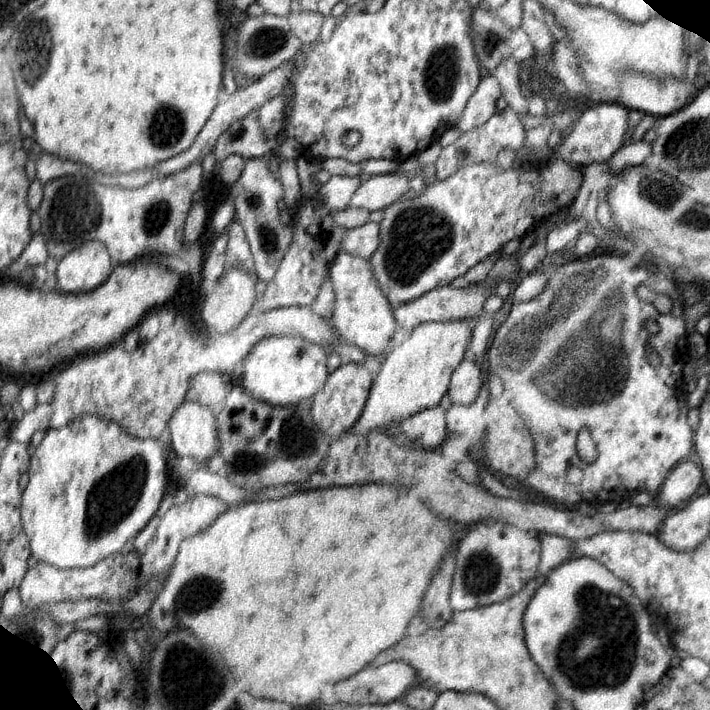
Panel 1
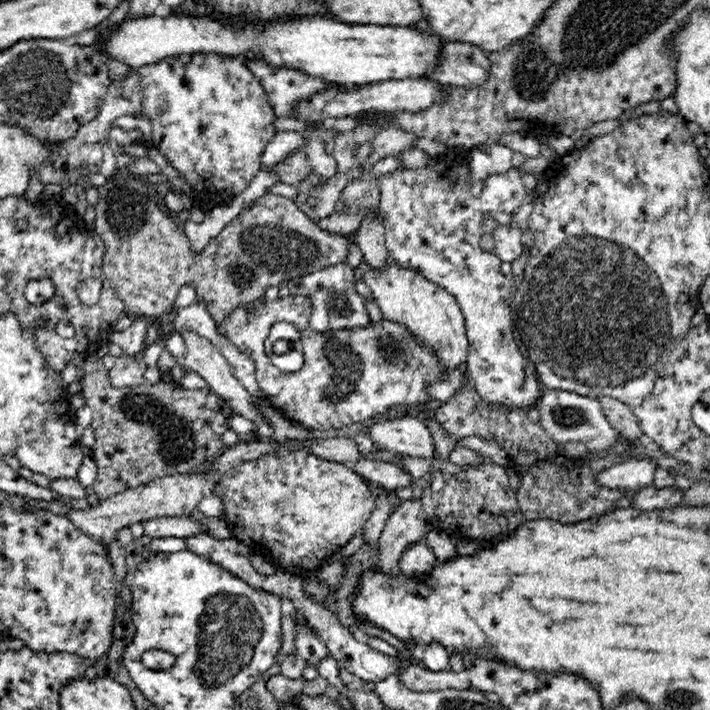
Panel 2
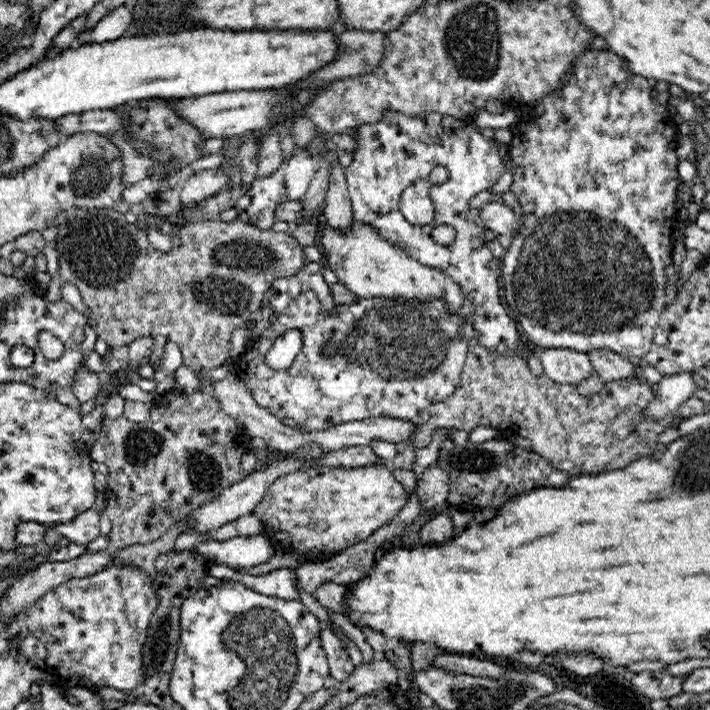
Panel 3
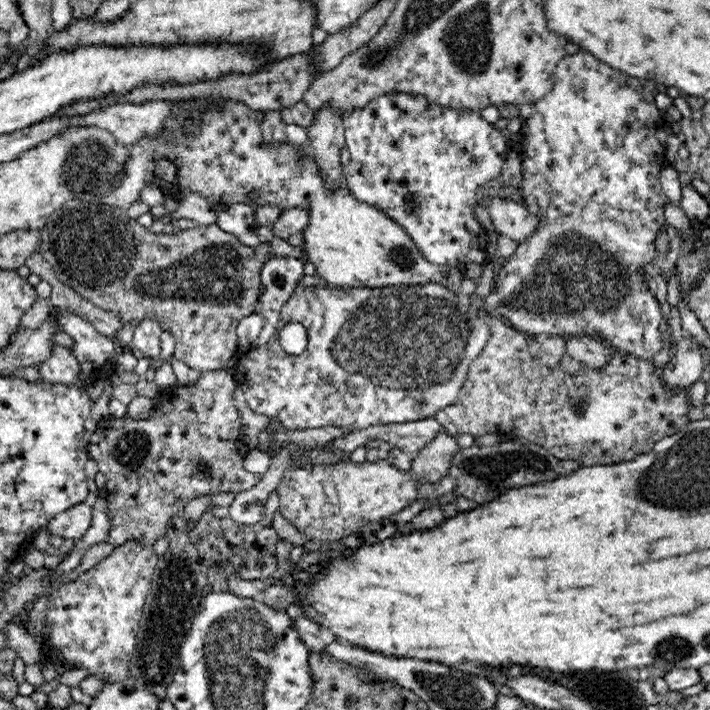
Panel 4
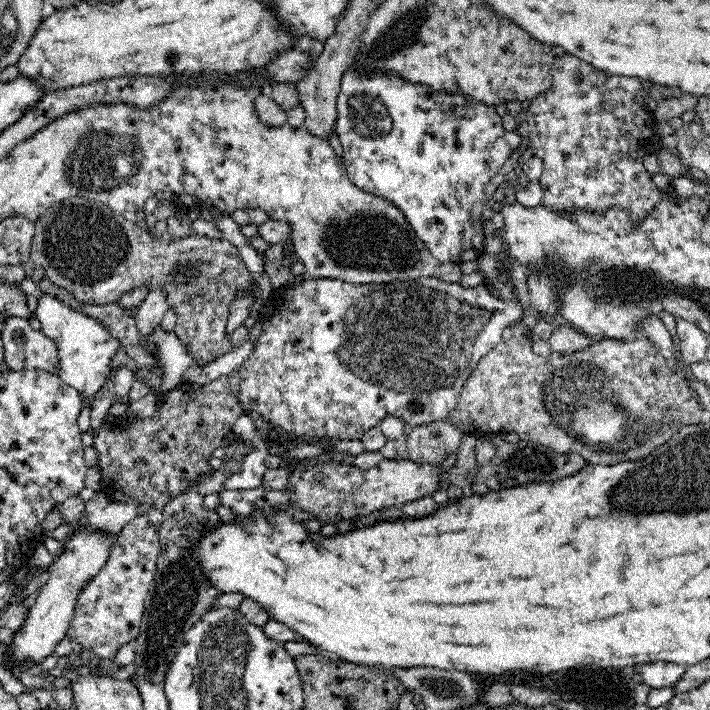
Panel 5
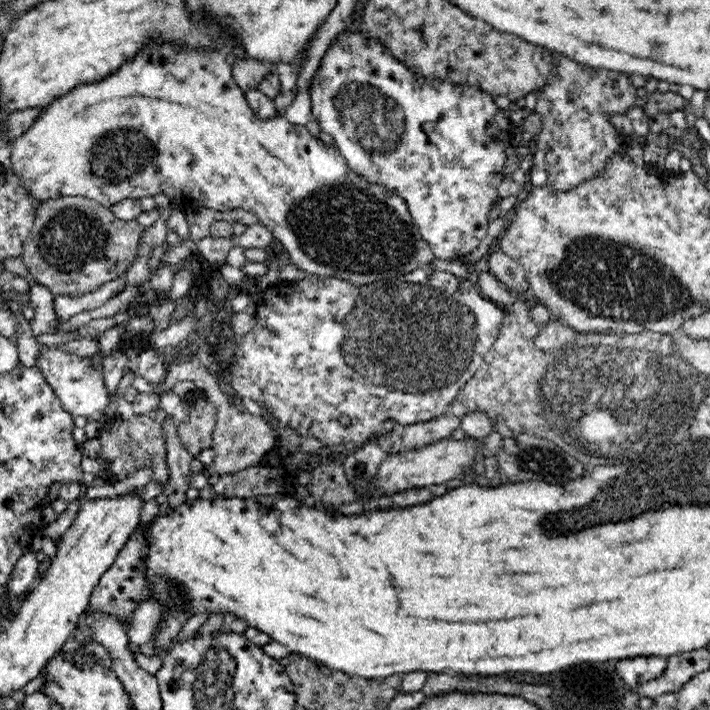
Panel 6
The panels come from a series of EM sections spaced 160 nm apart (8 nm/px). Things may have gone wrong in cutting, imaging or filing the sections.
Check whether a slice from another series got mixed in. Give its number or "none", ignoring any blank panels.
1

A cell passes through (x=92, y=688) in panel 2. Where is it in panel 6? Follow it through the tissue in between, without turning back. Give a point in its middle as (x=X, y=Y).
(x=91, y=694)

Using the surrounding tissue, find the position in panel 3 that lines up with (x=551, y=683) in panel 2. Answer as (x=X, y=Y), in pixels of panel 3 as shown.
(x=607, y=642)

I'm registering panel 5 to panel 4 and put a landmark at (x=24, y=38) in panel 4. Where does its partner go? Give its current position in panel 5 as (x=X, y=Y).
(x=24, y=38)

